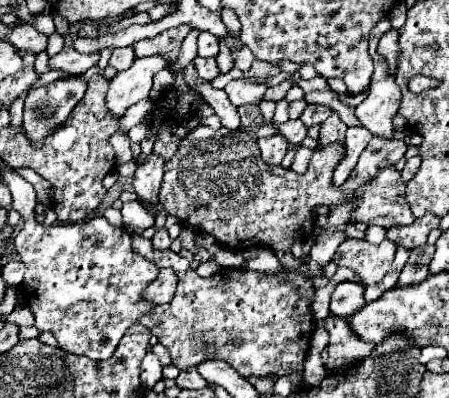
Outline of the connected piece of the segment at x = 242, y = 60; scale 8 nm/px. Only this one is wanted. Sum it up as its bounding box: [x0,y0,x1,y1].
[235,45,255,71]

